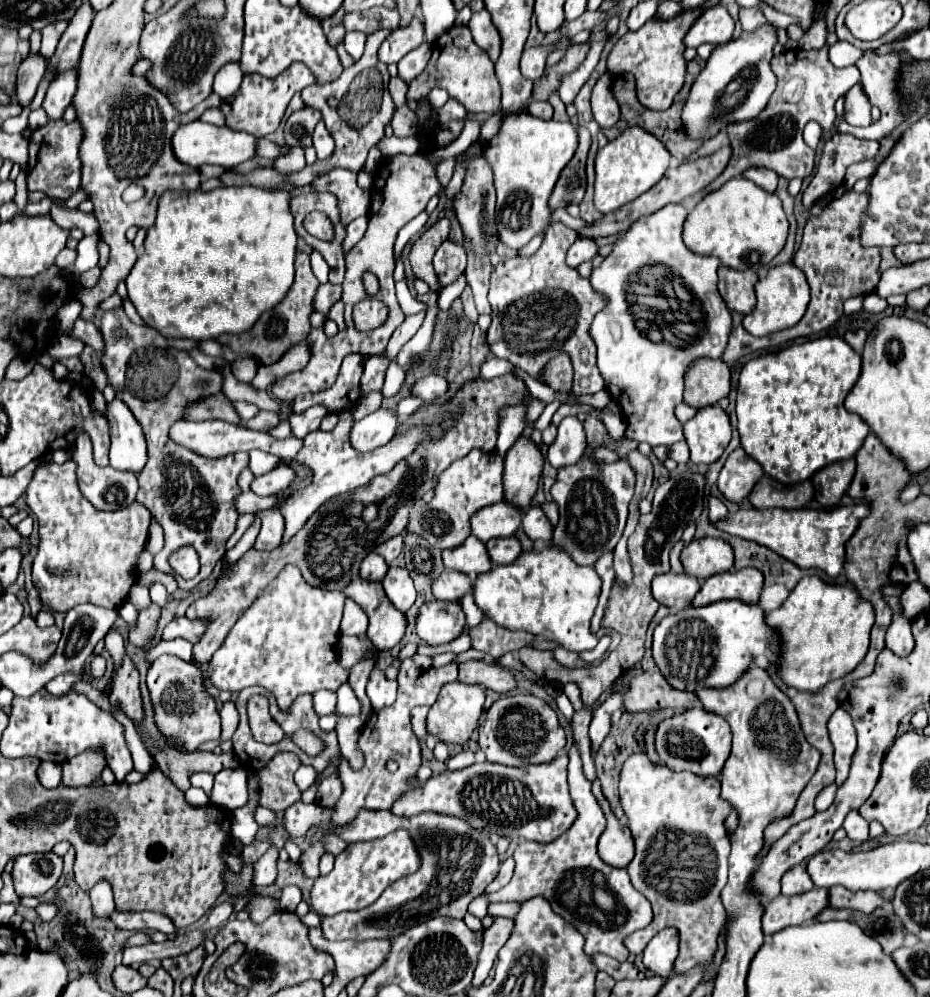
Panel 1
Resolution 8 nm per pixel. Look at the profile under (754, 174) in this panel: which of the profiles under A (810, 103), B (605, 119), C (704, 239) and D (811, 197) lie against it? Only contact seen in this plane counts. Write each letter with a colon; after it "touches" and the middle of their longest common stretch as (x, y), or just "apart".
A: touches (761, 166)
B: apart
C: touches (757, 184)
D: apart

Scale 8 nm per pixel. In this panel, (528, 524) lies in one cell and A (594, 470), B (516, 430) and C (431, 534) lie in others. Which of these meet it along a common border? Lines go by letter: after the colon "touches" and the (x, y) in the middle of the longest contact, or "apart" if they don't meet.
A: touches (552, 534)
B: apart
C: apart

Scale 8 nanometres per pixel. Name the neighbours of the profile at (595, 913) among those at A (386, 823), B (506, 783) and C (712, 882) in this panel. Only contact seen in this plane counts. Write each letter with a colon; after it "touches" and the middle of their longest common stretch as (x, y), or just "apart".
A: touches (474, 898)
B: touches (572, 803)
C: touches (650, 905)

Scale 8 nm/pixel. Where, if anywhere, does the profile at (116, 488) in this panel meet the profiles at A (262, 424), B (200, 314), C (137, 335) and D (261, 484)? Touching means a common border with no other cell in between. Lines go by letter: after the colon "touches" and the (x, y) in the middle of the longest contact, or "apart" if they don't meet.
A: apart
B: apart
C: touches (138, 486)
D: apart

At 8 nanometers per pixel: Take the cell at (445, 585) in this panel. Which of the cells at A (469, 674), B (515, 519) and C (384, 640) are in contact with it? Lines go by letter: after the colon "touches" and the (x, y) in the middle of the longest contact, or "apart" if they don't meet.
A: apart
B: apart
C: apart

